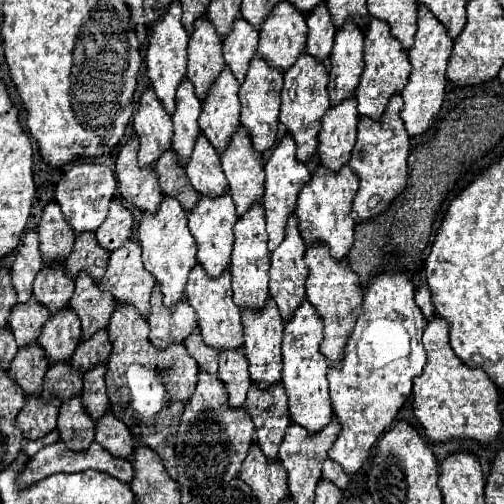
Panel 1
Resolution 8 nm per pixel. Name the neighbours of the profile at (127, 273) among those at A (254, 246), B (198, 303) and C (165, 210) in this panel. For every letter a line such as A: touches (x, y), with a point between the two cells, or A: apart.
A: apart
B: apart
C: touches (143, 263)

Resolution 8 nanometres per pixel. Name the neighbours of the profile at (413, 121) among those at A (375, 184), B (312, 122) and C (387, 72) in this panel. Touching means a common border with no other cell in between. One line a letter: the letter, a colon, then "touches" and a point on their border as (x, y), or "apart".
A: touches (402, 118)
B: apart
C: touches (409, 73)

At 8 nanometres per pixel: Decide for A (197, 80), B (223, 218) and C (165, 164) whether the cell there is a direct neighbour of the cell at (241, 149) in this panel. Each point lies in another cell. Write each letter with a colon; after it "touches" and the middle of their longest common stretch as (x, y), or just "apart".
A: apart
B: touches (234, 203)
C: apart

